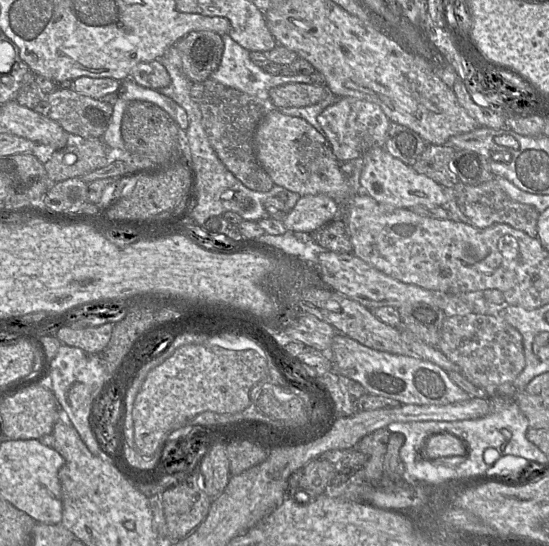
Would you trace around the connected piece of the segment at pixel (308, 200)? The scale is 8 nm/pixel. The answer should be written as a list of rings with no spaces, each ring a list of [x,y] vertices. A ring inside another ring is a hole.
[[[324,195],[301,196],[283,223],[289,231],[314,231],[342,217],[342,207]]]

